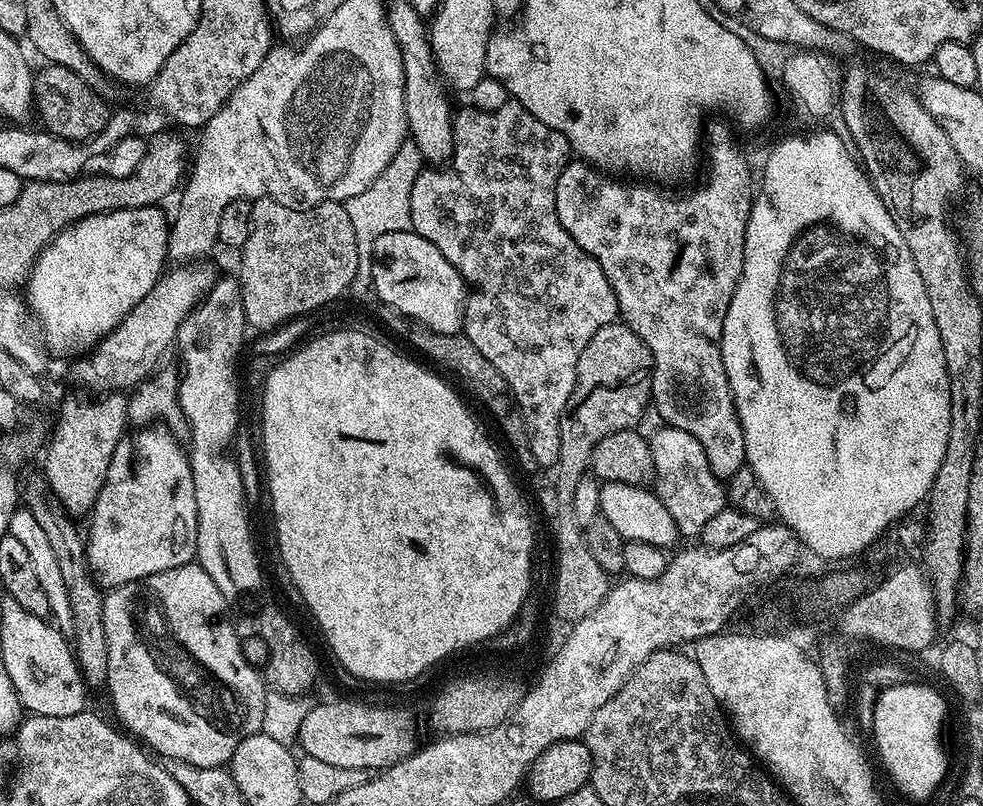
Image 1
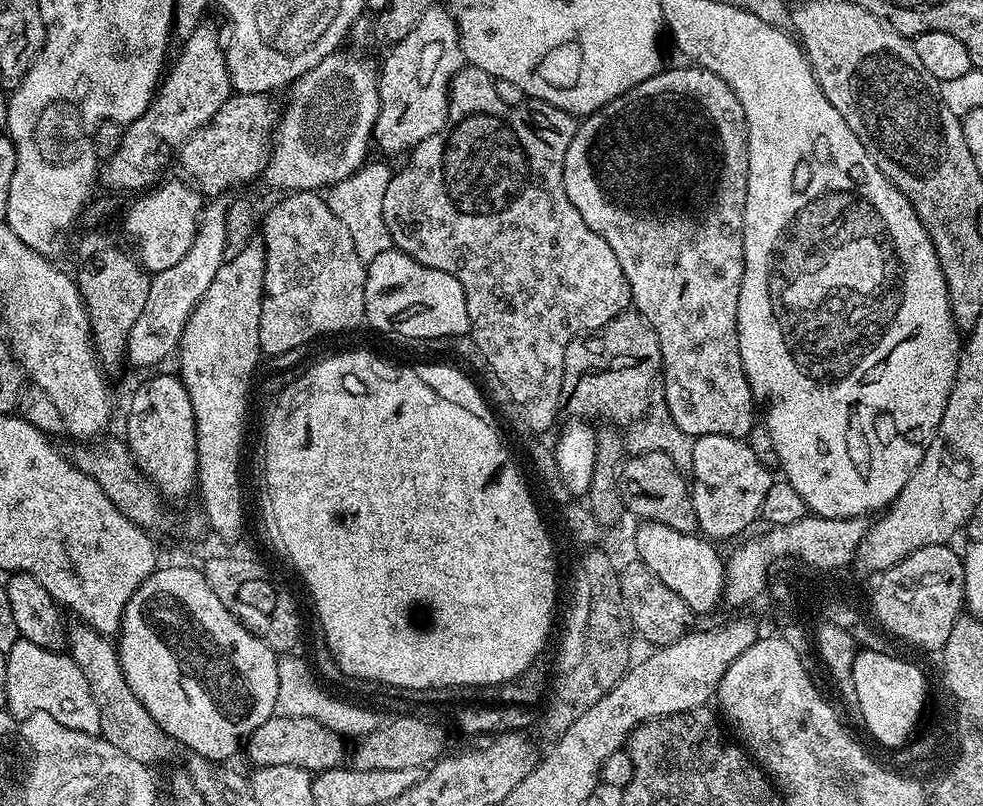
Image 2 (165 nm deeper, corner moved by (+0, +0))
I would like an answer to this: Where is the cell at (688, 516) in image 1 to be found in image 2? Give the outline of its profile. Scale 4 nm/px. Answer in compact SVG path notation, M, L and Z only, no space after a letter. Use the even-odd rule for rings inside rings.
M706 434L692 441L690 487L697 514L697 529L713 542L728 540L750 527L761 515L766 490L774 479L773 469L763 464L747 439Z

